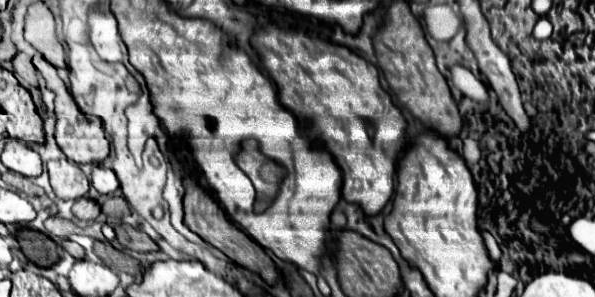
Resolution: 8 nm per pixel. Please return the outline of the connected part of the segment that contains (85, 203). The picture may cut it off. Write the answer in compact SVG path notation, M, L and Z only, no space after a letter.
M78 198L78 200L74 202L74 206L72 206L72 212L74 212L74 216L76 216L78 220L88 220L88 222L92 222L92 220L98 218L100 206L98 206L94 200L90 200L90 198Z

